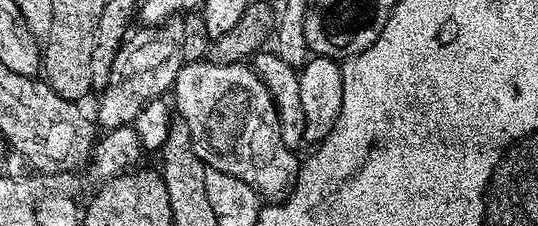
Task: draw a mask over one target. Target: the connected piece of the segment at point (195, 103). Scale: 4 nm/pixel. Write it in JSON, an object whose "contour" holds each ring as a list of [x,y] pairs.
{"contour":[[[208,59],[186,62],[175,78],[171,96],[177,99],[181,107],[180,119],[187,122],[195,154],[199,154],[206,169],[231,174],[247,182],[247,186],[251,186],[262,198],[284,197],[294,187],[299,160],[293,157],[294,149],[281,141],[281,126],[273,96],[248,63],[211,64]]]}

